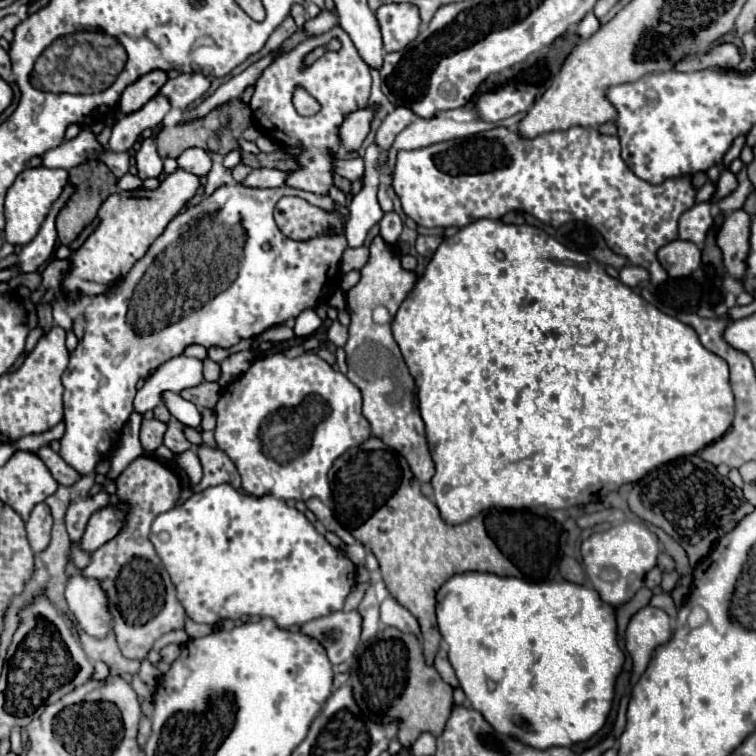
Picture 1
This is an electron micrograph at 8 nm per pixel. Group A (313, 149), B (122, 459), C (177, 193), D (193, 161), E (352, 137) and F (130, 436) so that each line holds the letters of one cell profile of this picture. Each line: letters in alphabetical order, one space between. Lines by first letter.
A
B F
C
D
E

